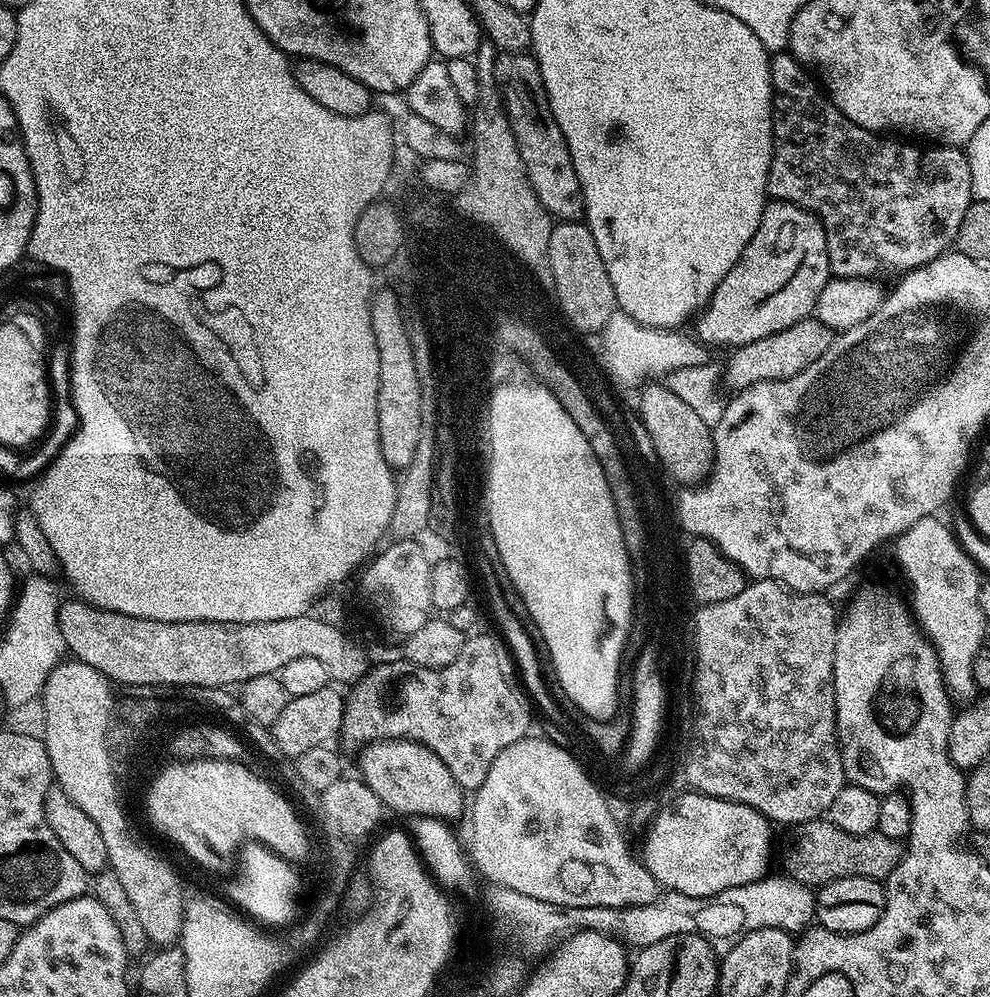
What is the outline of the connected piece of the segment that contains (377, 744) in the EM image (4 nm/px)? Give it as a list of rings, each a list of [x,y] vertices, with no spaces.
[[[373,740],[372,743],[363,745],[359,752],[359,779],[363,780],[366,786],[370,786],[370,790],[374,790],[374,794],[378,794],[385,809],[392,811],[393,808],[394,811],[401,812],[400,816],[404,818],[412,815],[430,815],[447,822],[455,822],[454,820],[458,819],[463,812],[465,815],[465,789],[460,787],[454,774],[450,774],[450,770],[446,770],[446,762],[442,762],[442,758],[438,758],[438,754],[434,754],[434,750],[413,740]]]

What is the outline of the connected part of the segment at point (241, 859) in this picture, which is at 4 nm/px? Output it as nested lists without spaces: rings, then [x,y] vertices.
[[[249,842],[245,844],[238,854],[238,867],[234,875],[229,877],[226,892],[229,898],[237,905],[243,913],[259,923],[266,923],[272,926],[291,925],[296,919],[296,902],[300,892],[300,876],[296,872],[297,868],[291,861],[284,860],[276,852],[272,852],[263,844]]]

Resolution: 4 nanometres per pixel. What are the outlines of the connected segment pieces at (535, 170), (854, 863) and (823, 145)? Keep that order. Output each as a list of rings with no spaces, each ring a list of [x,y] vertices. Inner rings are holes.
[[[506,52],[497,55],[496,85],[500,87],[504,110],[514,130],[514,138],[518,142],[518,150],[522,154],[530,186],[534,194],[538,194],[538,202],[542,202],[548,215],[557,221],[583,221],[582,186],[572,165],[566,138],[550,110],[546,86],[542,82],[540,65],[536,63],[535,55],[528,52]]]
[[[827,818],[795,825],[791,832],[792,837],[784,848],[783,871],[791,880],[802,882],[813,890],[819,890],[838,878],[887,881],[894,866],[898,866],[906,851],[901,841],[886,838],[886,834],[878,831],[861,836],[846,834],[846,830],[838,830],[838,826],[834,826]]]
[[[787,50],[775,53],[771,57],[770,67],[772,70],[772,161],[768,171],[767,195],[772,200],[785,200],[791,204],[797,204],[799,208],[813,212],[820,219],[826,234],[828,267],[833,277],[876,278],[879,277],[879,272],[896,272],[895,274],[912,272],[915,268],[920,268],[924,264],[930,263],[934,258],[944,255],[955,245],[956,235],[962,226],[962,218],[966,218],[966,210],[972,205],[974,199],[968,153],[963,147],[937,143],[925,146],[920,142],[903,144],[900,141],[903,139],[889,138],[887,135],[871,132],[850,122],[850,118],[846,118],[846,114],[842,114],[842,110],[838,110],[836,103],[825,95],[821,85],[809,75],[804,65],[799,64],[792,57],[791,52]]]

